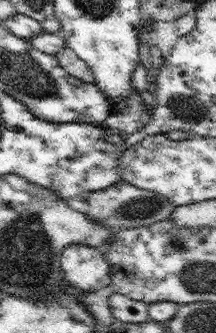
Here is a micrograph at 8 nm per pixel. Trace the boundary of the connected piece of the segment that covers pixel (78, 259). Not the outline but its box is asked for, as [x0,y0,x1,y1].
[62,242,110,291]

